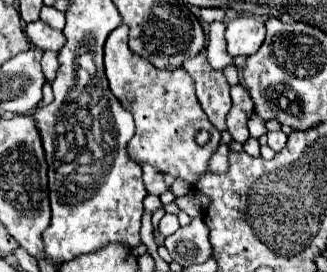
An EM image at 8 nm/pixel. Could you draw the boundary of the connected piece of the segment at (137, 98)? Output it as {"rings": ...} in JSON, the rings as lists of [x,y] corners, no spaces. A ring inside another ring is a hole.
{"rings":[[[120,24],[108,36],[104,44],[104,64],[106,78],[112,94],[122,102],[122,106],[134,116],[136,134],[128,144],[128,154],[138,164],[152,164],[158,172],[182,178],[190,184],[206,172],[206,162],[216,152],[220,144],[220,132],[208,122],[200,102],[194,94],[194,80],[184,68],[156,68],[142,60],[128,48],[128,26]],[[198,130],[210,132],[210,142],[198,146],[194,134]]]}

